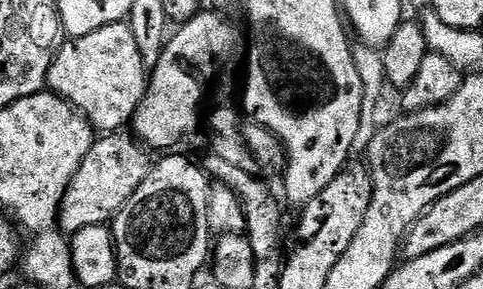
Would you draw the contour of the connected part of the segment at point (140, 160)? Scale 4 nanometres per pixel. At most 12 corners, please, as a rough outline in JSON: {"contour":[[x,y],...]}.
{"contour":[[99,137],[62,196],[60,229],[113,223],[152,165],[137,137]]}

